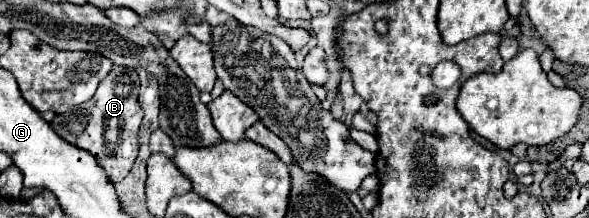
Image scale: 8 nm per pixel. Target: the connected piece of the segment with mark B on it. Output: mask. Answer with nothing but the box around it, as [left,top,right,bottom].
[51,67,143,183]

